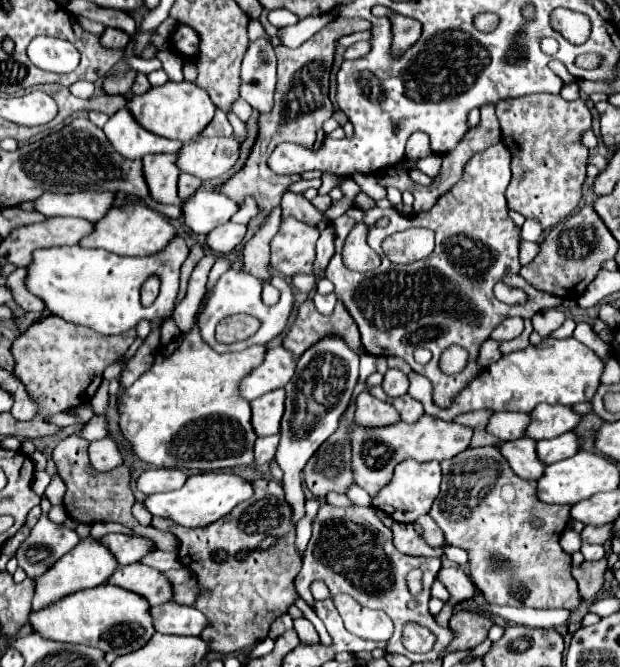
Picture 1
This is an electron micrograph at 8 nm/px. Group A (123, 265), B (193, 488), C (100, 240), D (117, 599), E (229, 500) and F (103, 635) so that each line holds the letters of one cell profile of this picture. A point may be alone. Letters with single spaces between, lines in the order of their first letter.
A
B E
C
D F

